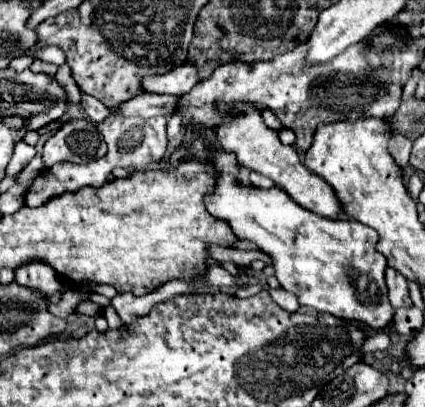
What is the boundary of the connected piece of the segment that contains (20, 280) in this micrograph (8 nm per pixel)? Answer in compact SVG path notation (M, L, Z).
M32 262L32 266L20 266L16 270L16 284L36 290L44 296L64 294L64 284L56 278L56 272L50 266L40 266L40 262Z

